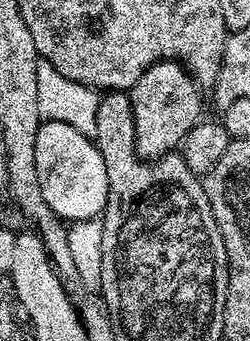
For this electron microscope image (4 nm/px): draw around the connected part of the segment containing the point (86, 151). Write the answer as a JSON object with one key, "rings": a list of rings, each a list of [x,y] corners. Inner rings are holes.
{"rings":[[[42,120],[36,134],[35,166],[39,175],[41,193],[61,221],[92,220],[101,217],[105,212],[108,198],[108,174],[104,170],[104,158],[91,137],[80,134],[80,130],[72,130],[68,122]]]}

